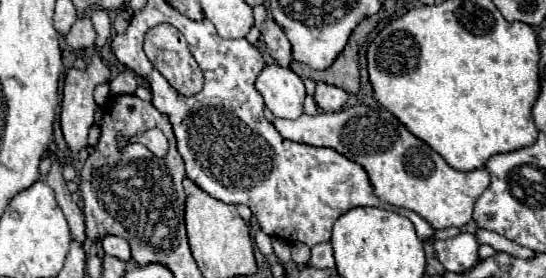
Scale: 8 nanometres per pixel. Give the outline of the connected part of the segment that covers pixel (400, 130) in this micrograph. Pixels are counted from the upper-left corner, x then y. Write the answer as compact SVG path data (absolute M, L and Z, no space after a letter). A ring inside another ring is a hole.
M354 105L334 113L302 115L294 121L274 119L274 127L284 139L332 147L348 159L360 163L370 175L374 193L396 207L410 209L424 217L434 229L462 227L472 219L476 199L490 185L486 167L474 171L452 169L432 147L414 137L390 111L368 105Z

